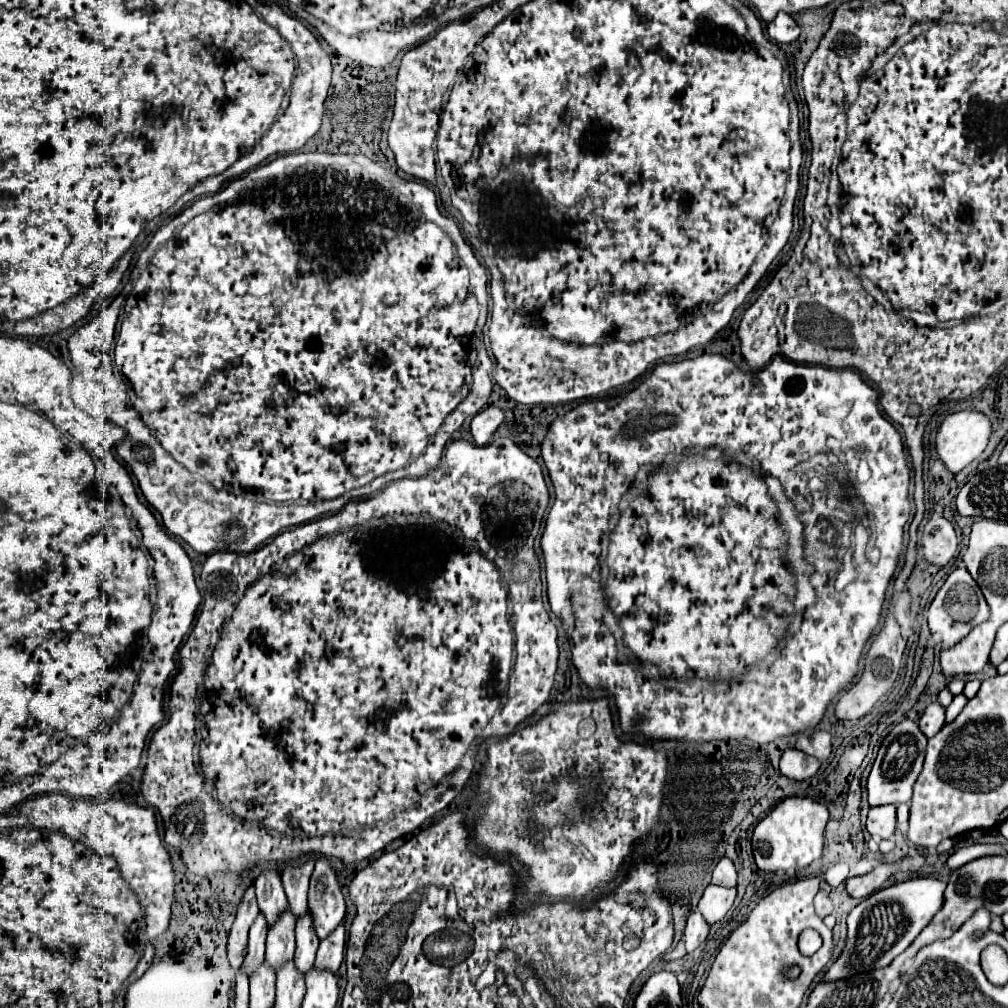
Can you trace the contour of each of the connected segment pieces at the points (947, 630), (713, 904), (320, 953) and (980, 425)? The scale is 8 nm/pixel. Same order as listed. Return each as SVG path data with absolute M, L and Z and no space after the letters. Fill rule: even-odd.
M957 567L943 583L937 597L933 599L929 613L927 613L927 623L929 623L931 631L941 633L941 647L949 649L951 645L957 645L963 637L967 637L967 633L971 633L971 629L975 625L987 621L987 617L989 617L989 605L981 593L979 585L973 581L973 577L969 575L969 571L965 567Z
M709 885L705 889L701 901L699 901L699 911L703 913L703 917L709 923L717 923L731 909L731 905L735 901L735 895L737 895L735 887L727 889L727 887L721 887L721 885Z
M341 923L327 939L319 943L315 965L319 965L321 969L337 971L343 961L343 955L345 955L345 923Z
M959 411L947 415L937 431L935 451L951 473L959 473L987 447L991 421L983 413Z

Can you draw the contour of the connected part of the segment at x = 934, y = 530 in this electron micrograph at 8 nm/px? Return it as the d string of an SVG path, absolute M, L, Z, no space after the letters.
M931 517L923 527L921 553L925 561L937 567L945 567L955 555L959 539L955 535L953 523L943 517Z

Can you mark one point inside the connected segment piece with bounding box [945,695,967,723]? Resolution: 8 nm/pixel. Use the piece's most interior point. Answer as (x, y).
(958, 703)

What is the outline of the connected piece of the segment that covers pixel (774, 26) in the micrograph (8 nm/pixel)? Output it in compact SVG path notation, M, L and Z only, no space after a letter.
M779 13L769 25L767 25L767 35L775 43L793 43L799 37L799 27L795 19L787 13Z

